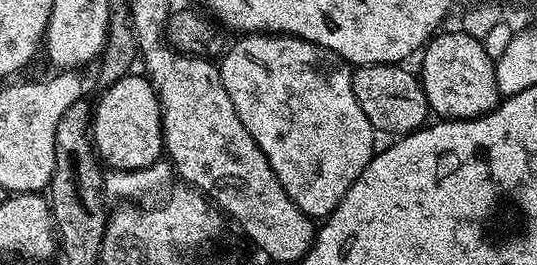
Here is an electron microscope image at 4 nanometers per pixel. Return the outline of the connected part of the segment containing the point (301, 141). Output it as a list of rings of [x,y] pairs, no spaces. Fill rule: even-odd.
[[[246,33],[238,38],[241,39],[226,49],[219,62],[223,88],[227,88],[227,96],[231,96],[231,104],[235,104],[239,120],[243,120],[243,128],[251,132],[263,156],[267,156],[287,196],[310,218],[324,220],[343,200],[347,188],[351,188],[375,153],[375,131],[367,116],[363,116],[359,100],[355,100],[350,63],[319,44],[290,34]]]

